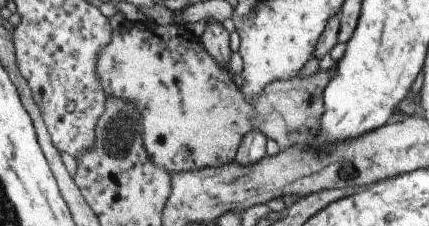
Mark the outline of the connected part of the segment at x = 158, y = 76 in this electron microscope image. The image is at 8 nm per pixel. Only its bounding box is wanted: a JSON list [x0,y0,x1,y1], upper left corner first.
[96,21,337,175]

